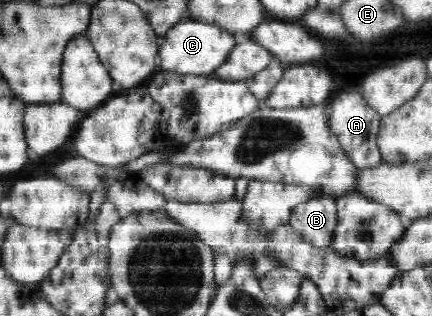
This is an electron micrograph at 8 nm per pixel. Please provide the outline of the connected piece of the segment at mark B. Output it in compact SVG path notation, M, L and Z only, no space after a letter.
M326 194L300 203L292 212L289 225L311 245L332 247L338 225L336 199Z

